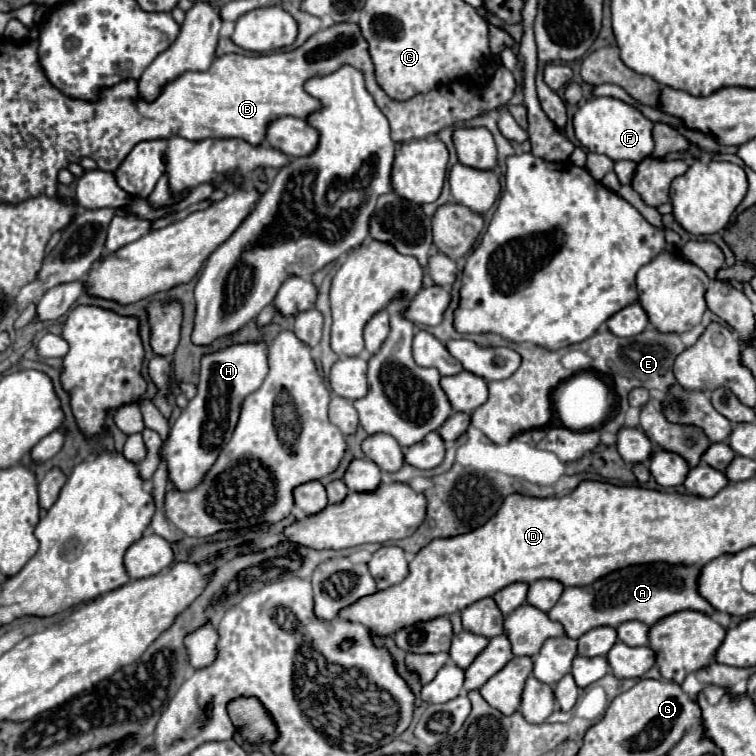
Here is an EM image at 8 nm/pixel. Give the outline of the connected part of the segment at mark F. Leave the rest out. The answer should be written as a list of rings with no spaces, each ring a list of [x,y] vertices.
[[[613,97],[589,99],[577,109],[573,117],[573,129],[575,129],[575,137],[579,139],[579,143],[591,153],[607,155],[611,161],[627,159],[627,161],[639,163],[645,157],[649,157],[653,151],[651,127],[653,123],[647,117],[643,117],[641,111]]]

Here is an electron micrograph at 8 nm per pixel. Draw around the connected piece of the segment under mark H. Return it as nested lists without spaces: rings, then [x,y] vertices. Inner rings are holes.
[[[263,343],[233,345],[201,359],[197,395],[183,409],[183,413],[171,427],[169,437],[159,449],[159,457],[167,463],[169,481],[177,489],[191,491],[203,481],[203,475],[207,475],[207,471],[213,467],[221,447],[231,439],[231,433],[237,425],[241,401],[261,387],[265,375],[267,347]]]

